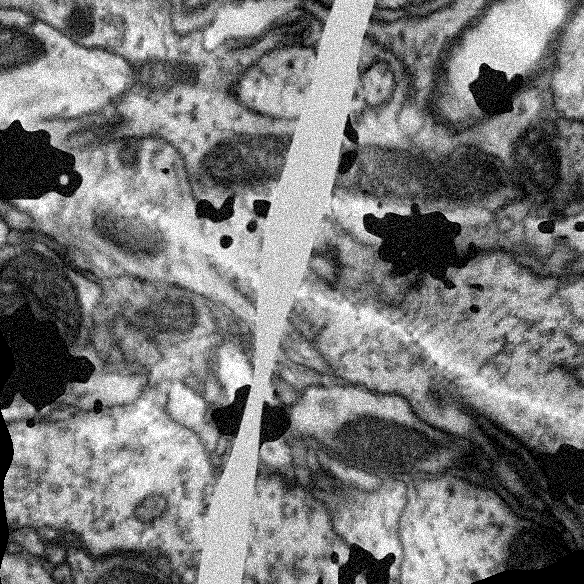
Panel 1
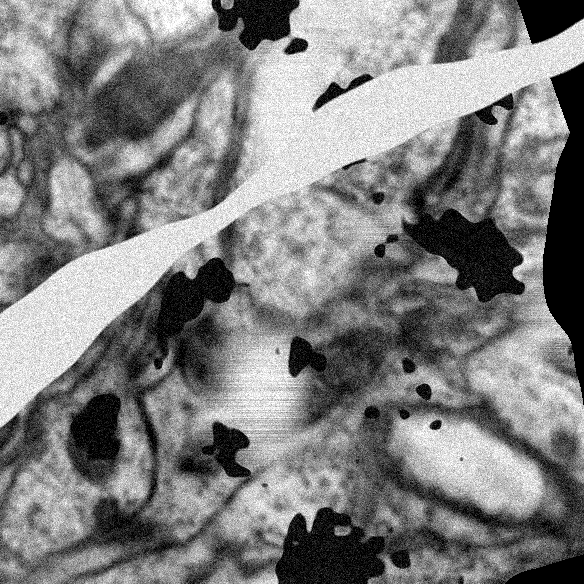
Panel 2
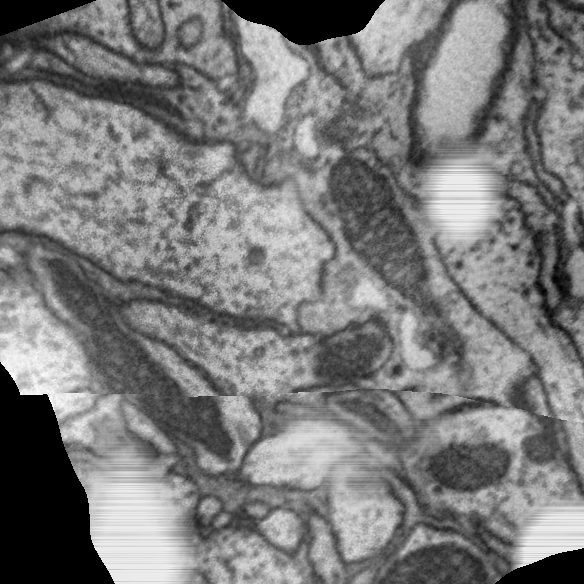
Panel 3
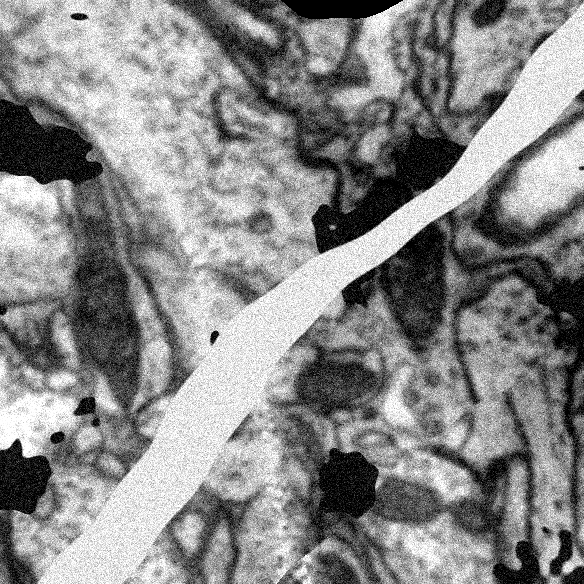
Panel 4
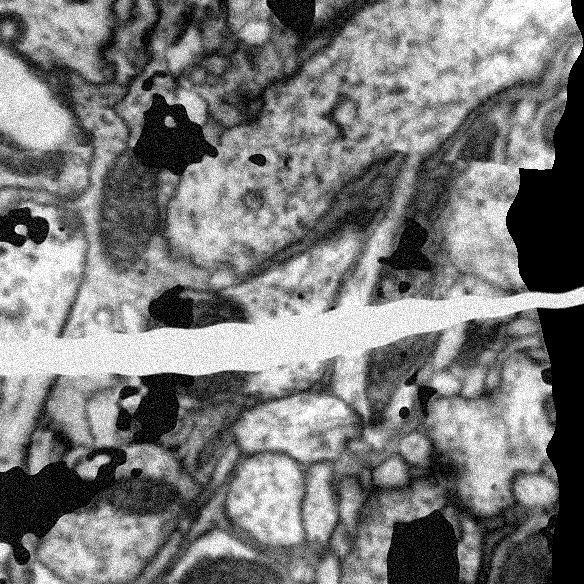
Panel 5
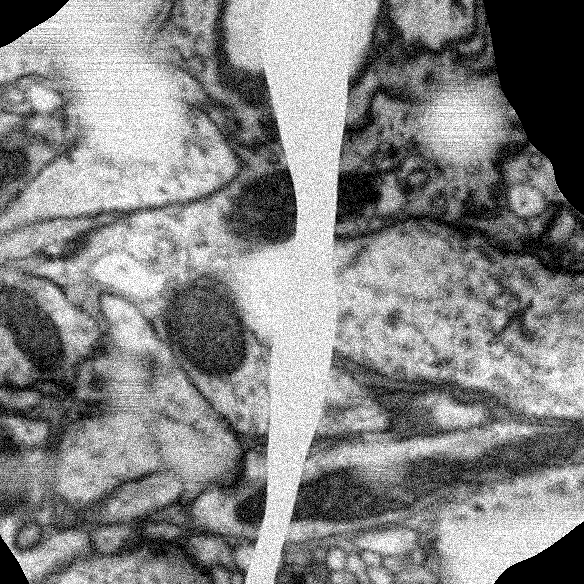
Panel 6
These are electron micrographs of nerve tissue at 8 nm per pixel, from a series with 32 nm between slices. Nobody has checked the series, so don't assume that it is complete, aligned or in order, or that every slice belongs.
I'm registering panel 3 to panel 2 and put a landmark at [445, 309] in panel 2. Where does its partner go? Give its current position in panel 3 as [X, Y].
[313, 103]

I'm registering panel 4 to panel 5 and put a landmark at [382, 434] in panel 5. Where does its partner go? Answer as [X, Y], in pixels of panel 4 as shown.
[119, 429]

